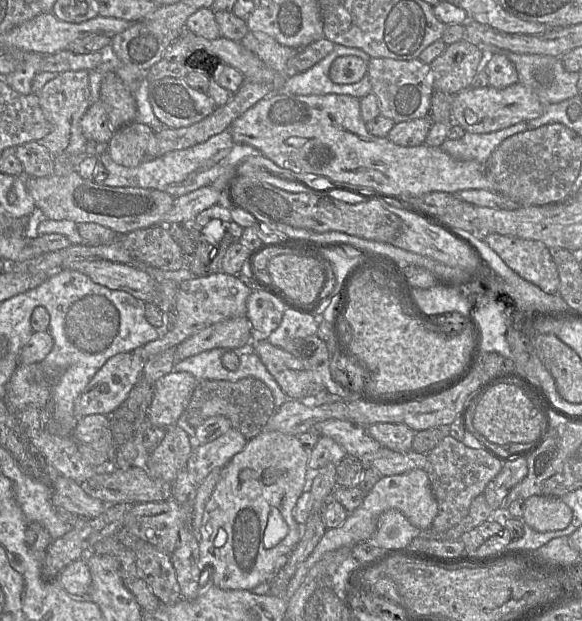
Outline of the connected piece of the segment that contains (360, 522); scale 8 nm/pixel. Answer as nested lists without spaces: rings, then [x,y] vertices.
[[[414,469],[400,475],[381,477],[371,491],[365,495],[362,504],[348,514],[343,524],[337,528],[326,529],[313,552],[299,564],[295,575],[288,584],[285,596],[290,598],[296,592],[308,571],[325,554],[342,547],[353,547],[362,542],[369,542],[376,533],[380,515],[388,510],[401,512],[409,523],[422,533],[431,533],[433,520],[438,514],[438,504],[432,493],[429,477],[424,469]]]

